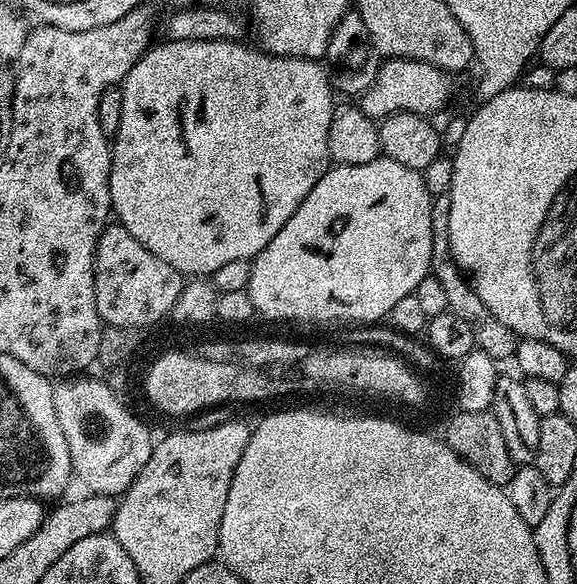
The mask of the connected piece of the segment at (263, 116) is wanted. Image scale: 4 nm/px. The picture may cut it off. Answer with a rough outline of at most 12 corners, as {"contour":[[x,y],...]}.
{"contour":[[162,41],[110,205],[183,277],[253,260],[330,170],[316,59]]}

